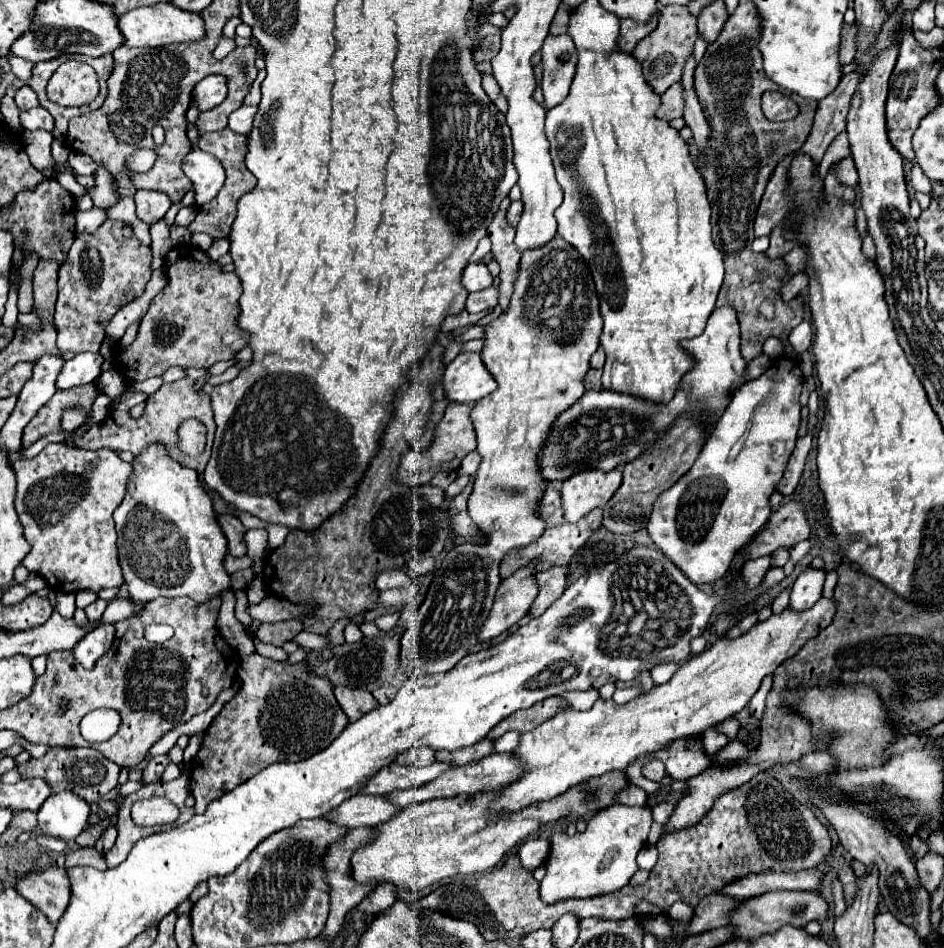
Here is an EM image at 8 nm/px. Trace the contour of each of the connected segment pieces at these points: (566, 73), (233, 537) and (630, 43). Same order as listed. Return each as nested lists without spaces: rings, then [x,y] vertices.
[[[569,35],[547,37],[541,49],[543,55],[543,95],[545,109],[559,105],[567,95],[575,75],[577,53]]]
[[[221,513],[217,515],[217,521],[225,533],[225,537],[229,539],[229,553],[233,557],[243,557],[245,555],[245,545],[243,545],[243,533],[245,527],[241,525],[241,521],[229,513]]]
[[[659,11],[645,23],[637,23],[633,19],[621,19],[621,35],[619,35],[619,49],[625,49],[627,53],[631,53],[637,45],[637,41],[641,41],[643,37],[647,37],[659,21]]]

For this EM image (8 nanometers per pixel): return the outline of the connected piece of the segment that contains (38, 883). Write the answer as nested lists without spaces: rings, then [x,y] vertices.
[[[51,867],[43,873],[29,873],[17,879],[17,891],[35,907],[39,907],[51,923],[57,923],[69,905],[71,885],[67,867]]]

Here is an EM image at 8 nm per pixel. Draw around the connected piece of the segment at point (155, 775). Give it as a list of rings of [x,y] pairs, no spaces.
[[[167,754],[154,757],[142,772],[142,779],[145,784],[149,784],[161,779],[161,776],[170,763]]]

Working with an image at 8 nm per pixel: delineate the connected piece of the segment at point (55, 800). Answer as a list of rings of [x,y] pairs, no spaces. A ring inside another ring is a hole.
[[[55,793],[37,811],[39,829],[47,837],[75,839],[85,829],[89,813],[89,805],[77,795]]]

